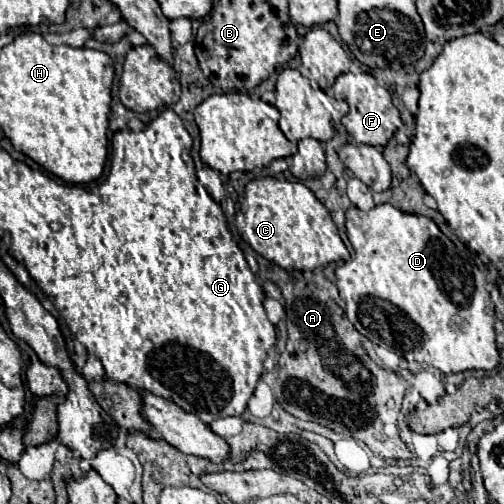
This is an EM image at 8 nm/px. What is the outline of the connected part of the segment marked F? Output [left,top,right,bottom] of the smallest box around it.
[332,73,402,147]

